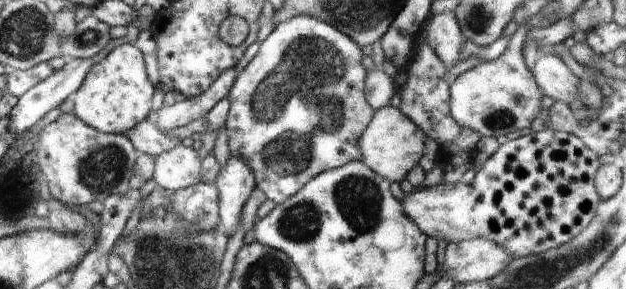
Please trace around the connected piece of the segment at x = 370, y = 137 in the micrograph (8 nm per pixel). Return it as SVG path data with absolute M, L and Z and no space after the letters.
M391 105L377 109L359 141L361 162L390 183L400 183L423 156L426 137L426 134L405 116L401 109Z

